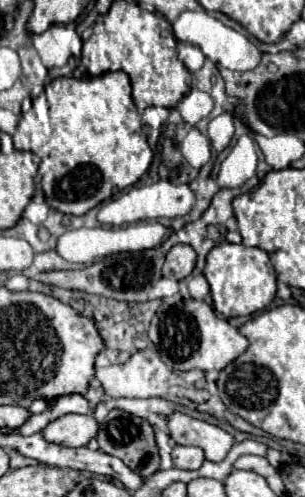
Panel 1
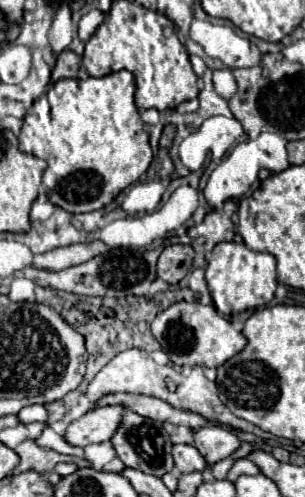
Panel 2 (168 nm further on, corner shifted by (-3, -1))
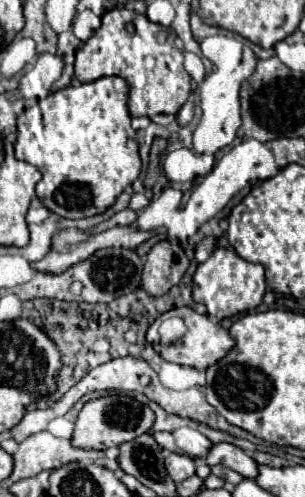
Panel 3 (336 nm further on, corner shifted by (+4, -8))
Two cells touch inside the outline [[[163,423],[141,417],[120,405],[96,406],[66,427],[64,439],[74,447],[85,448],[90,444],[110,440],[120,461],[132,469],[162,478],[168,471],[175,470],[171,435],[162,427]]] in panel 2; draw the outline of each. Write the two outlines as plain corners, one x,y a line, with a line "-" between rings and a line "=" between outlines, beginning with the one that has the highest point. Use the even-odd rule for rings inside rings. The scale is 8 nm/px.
96,406
66,427
64,439
74,447
85,448
90,444
108,441
120,426
125,407
=
125,410
120,426
114,432
110,442
120,461
132,469
143,471
162,478
168,471
175,470
171,435
162,427
163,423
141,417
132,410

